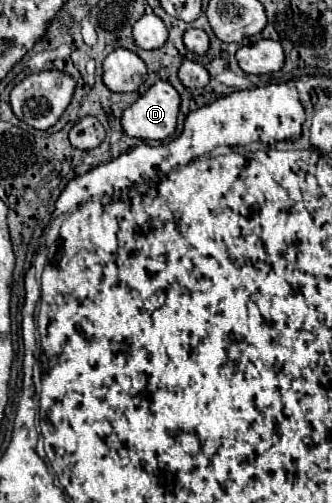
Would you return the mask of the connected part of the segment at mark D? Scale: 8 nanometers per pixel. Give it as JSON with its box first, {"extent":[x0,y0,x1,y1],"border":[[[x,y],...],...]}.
{"extent":[122,81,178,141],"border":[[[156,81],[136,103],[124,109],[122,129],[130,137],[162,141],[174,133],[178,111],[178,91],[166,81]]]}

